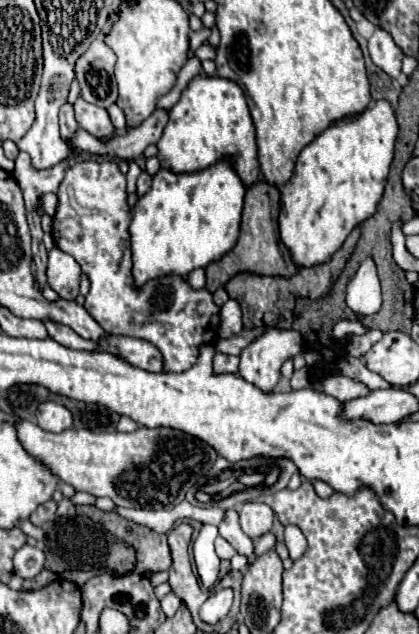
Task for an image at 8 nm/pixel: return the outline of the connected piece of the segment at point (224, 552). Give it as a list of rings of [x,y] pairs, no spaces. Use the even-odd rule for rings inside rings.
[[[218,536],[218,538],[216,538],[216,554],[218,554],[222,560],[230,560],[230,558],[236,554],[236,550],[232,550],[232,544],[230,544],[228,540],[224,540],[222,536]]]

